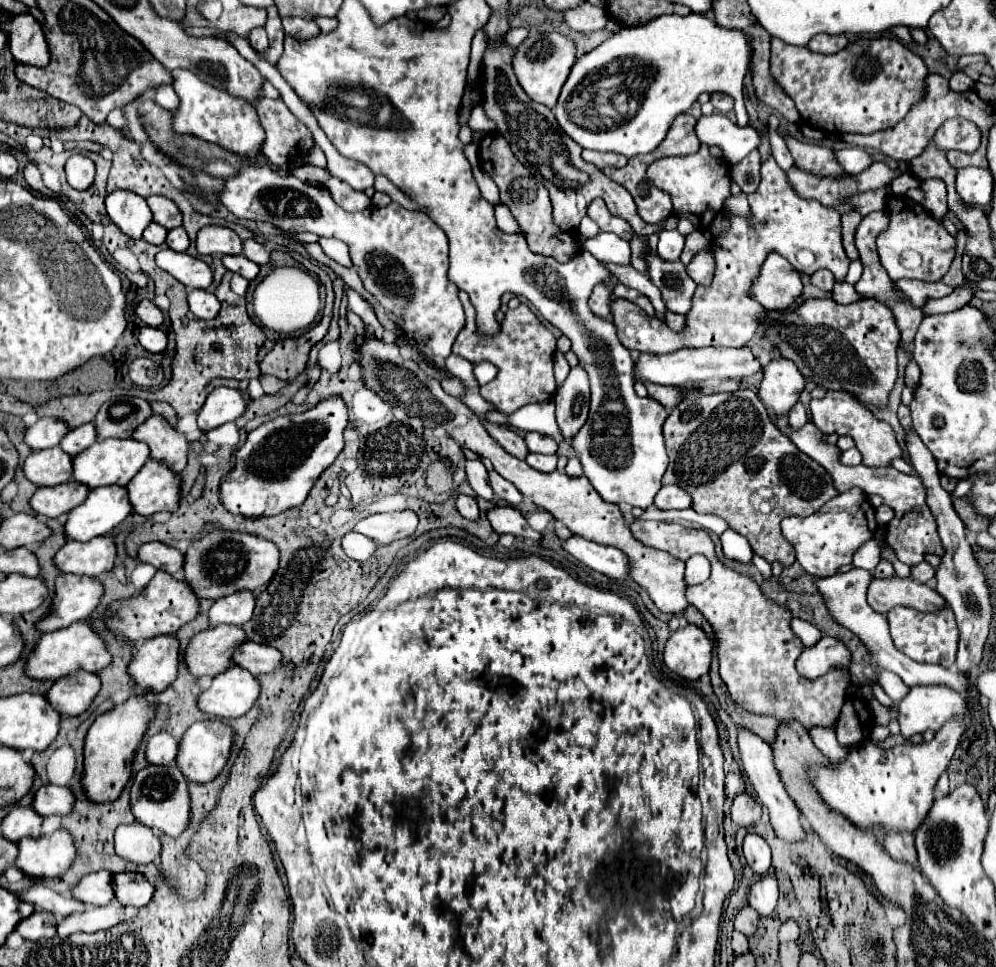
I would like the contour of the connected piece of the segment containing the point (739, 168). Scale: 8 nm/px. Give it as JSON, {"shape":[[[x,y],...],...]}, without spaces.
{"shape":[[[751,151],[743,161],[731,167],[731,179],[741,187],[741,191],[751,193],[759,185],[759,165],[761,165],[761,155],[759,151]]]}

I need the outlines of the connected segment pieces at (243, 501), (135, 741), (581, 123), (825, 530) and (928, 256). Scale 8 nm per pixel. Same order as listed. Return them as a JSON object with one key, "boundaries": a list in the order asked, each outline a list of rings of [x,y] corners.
{"boundaries":[[[[331,395],[321,399],[313,409],[297,415],[279,415],[257,429],[253,429],[247,435],[247,441],[243,447],[235,451],[235,465],[227,475],[223,475],[221,485],[219,485],[219,495],[223,507],[231,515],[243,515],[243,517],[271,517],[277,513],[283,513],[287,509],[299,507],[319,475],[337,459],[337,455],[343,451],[345,441],[343,441],[343,431],[347,427],[347,405],[339,395]]],[[[137,695],[117,705],[109,713],[99,715],[87,731],[83,745],[83,775],[81,785],[85,795],[97,803],[109,803],[117,799],[131,777],[131,759],[135,755],[141,737],[153,719],[153,701],[147,695]]],[[[663,15],[663,17],[657,17],[657,19],[651,19],[649,23],[645,25],[639,25],[639,27],[631,27],[631,29],[621,29],[619,33],[613,33],[605,43],[601,43],[597,49],[593,49],[591,53],[583,55],[577,59],[577,63],[573,65],[571,69],[571,75],[567,79],[567,83],[563,85],[563,91],[559,95],[559,101],[557,101],[557,107],[553,109],[555,113],[555,119],[559,123],[559,127],[575,141],[579,143],[583,149],[593,149],[593,151],[613,151],[613,153],[621,153],[625,157],[633,157],[633,155],[639,155],[639,153],[651,153],[667,135],[669,131],[669,125],[671,121],[679,115],[679,113],[685,113],[701,93],[715,93],[715,91],[721,91],[721,93],[727,93],[735,99],[735,113],[737,113],[737,125],[747,125],[749,123],[749,115],[745,111],[745,105],[743,105],[743,75],[749,71],[749,61],[751,61],[751,45],[749,45],[749,39],[743,35],[743,31],[733,31],[733,29],[723,29],[719,27],[717,23],[713,23],[711,19],[707,19],[705,15],[687,15],[687,17],[681,17],[681,15]]],[[[851,489],[833,497],[819,509],[819,513],[813,513],[803,519],[791,515],[781,521],[783,535],[797,551],[797,561],[809,575],[815,577],[831,577],[839,573],[839,567],[849,565],[859,545],[875,535],[875,527],[875,509],[867,501],[867,495],[859,489]]],[[[889,191],[885,211],[889,211],[889,225],[877,237],[877,253],[889,277],[893,281],[903,277],[919,279],[927,283],[941,281],[941,277],[947,273],[955,257],[957,241],[945,231],[943,225],[939,225],[931,217],[931,213],[923,205],[915,203],[907,195],[895,195]]]]}

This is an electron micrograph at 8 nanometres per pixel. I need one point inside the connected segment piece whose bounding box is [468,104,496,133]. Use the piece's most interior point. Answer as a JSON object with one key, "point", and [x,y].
{"point":[478,120]}

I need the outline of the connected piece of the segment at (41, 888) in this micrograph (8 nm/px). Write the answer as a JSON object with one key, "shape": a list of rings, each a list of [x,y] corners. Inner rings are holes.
{"shape":[[[33,885],[27,895],[23,897],[23,901],[33,903],[35,909],[41,911],[49,911],[53,913],[59,921],[65,919],[65,915],[73,915],[77,911],[85,911],[87,905],[81,901],[75,901],[73,897],[63,897],[59,893],[55,893],[53,889],[45,887],[45,885]]]}

